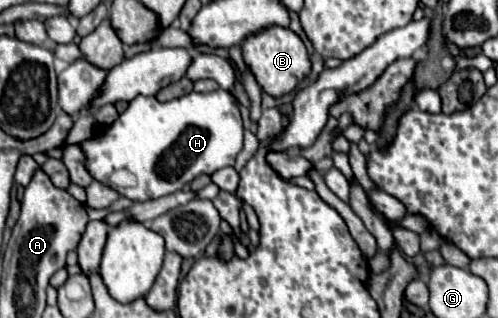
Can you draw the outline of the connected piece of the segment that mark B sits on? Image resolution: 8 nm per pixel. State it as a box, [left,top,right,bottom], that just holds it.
[241,26,311,98]

